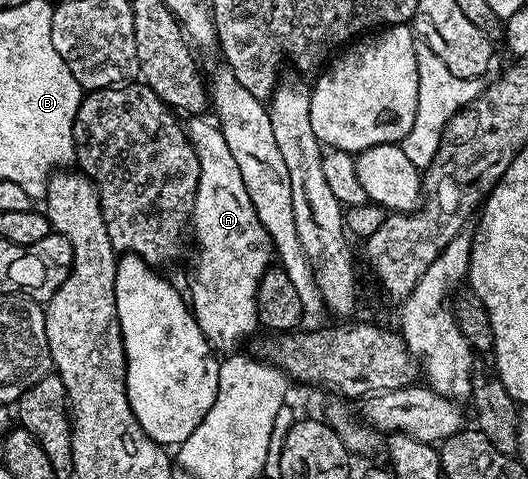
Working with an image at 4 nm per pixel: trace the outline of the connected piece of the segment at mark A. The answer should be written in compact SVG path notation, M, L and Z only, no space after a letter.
M191 118L185 124L187 138L199 163L197 194L190 219L199 253L195 256L195 273L191 276L189 307L212 349L235 350L239 340L246 341L252 335L250 332L260 327L259 283L272 267L273 245L253 210L241 170L237 170L223 131L212 121L210 124L203 119L207 118Z

